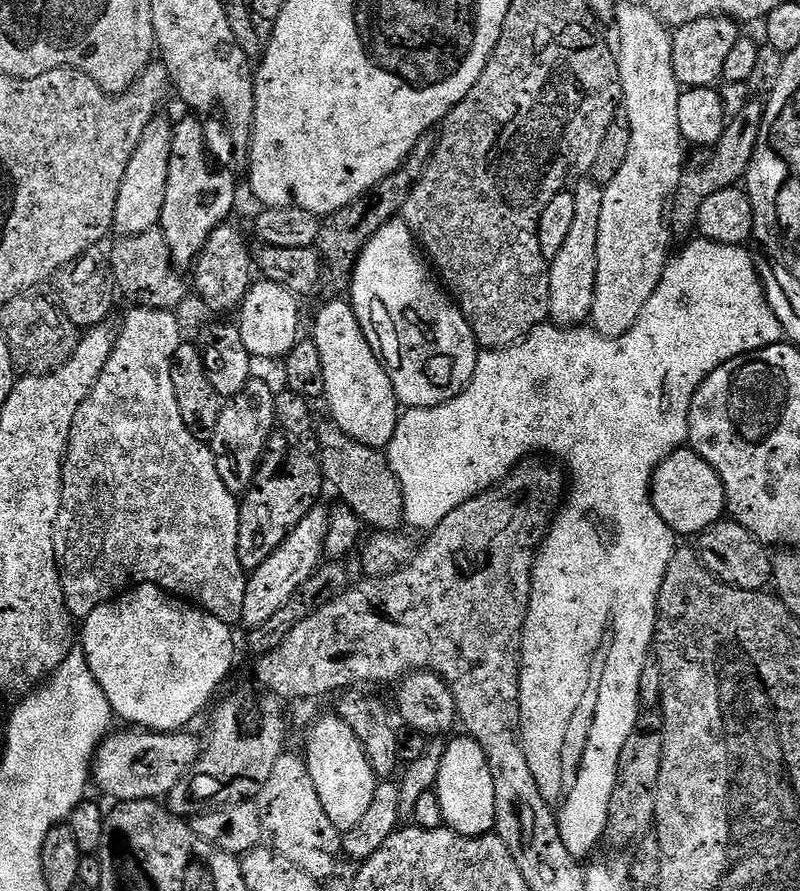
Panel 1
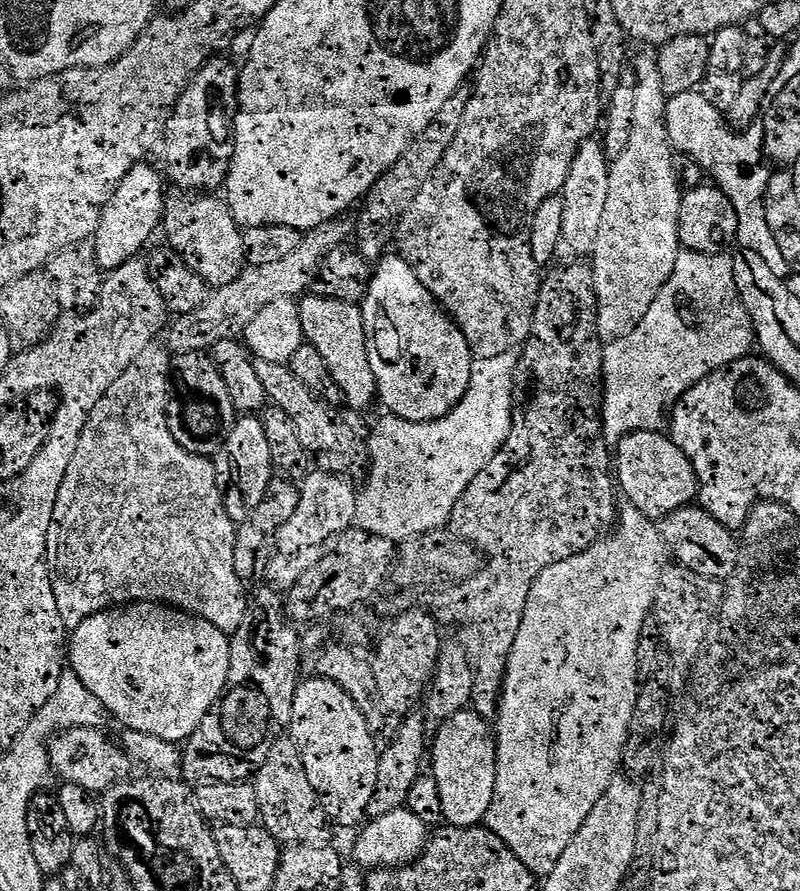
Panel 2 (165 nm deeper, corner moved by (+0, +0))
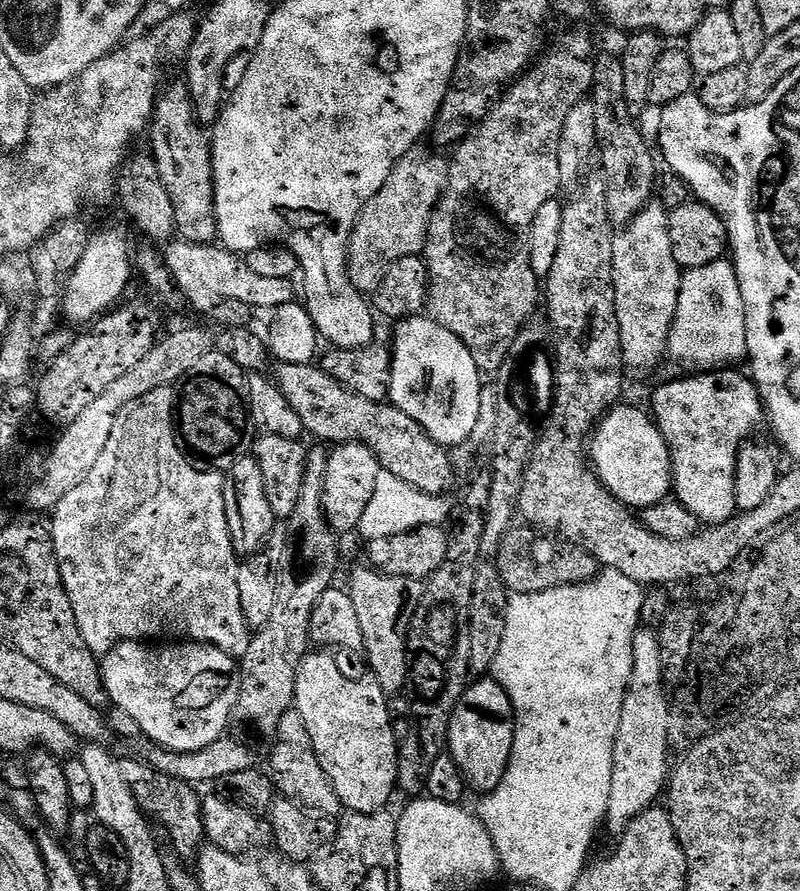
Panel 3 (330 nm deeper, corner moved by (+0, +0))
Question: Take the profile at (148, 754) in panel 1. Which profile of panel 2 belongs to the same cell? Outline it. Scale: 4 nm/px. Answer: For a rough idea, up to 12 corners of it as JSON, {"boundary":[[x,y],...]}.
{"boundary":[[99,727],[50,741],[61,781],[103,794],[133,757]]}

